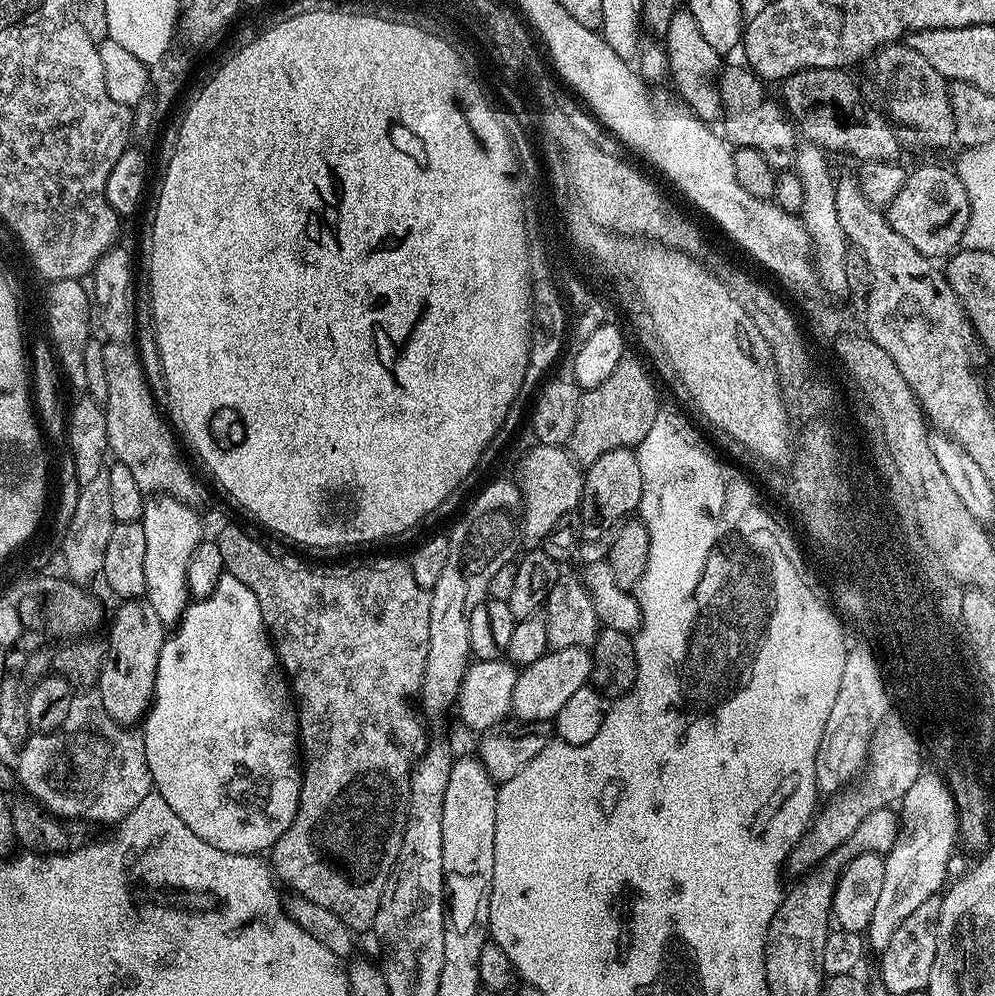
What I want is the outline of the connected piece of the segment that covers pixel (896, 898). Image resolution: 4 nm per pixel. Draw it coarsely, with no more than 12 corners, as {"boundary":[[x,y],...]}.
{"boundary":[[925,770],[884,856],[869,949],[945,887],[958,848],[955,799]]}

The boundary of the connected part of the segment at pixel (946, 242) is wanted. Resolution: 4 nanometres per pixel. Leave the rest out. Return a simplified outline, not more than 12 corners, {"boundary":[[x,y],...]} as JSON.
{"boundary":[[951,167],[911,169],[888,204],[918,254],[947,258],[970,218]]}

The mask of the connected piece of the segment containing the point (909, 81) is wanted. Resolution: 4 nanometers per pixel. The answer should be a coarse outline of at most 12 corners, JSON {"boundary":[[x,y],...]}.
{"boundary":[[907,42],[871,61],[887,115],[952,144],[949,81]]}

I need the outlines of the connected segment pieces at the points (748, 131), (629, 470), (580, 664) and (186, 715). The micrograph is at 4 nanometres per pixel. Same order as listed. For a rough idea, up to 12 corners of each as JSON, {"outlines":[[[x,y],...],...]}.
{"outlines":[[[751,68],[718,77],[727,139],[774,170],[797,163],[797,129]],[[619,448],[587,465],[583,531],[603,533],[639,509],[642,466]],[[570,646],[523,665],[511,715],[555,721],[592,679],[592,654]],[[222,575],[162,646],[152,787],[202,842],[296,817],[298,708]]]}

